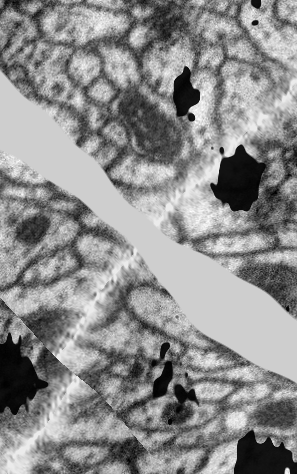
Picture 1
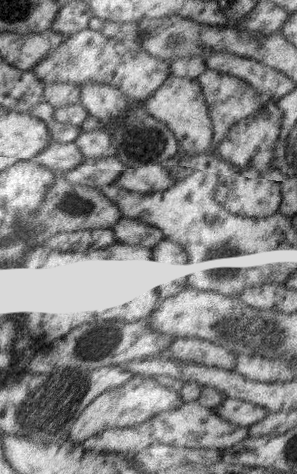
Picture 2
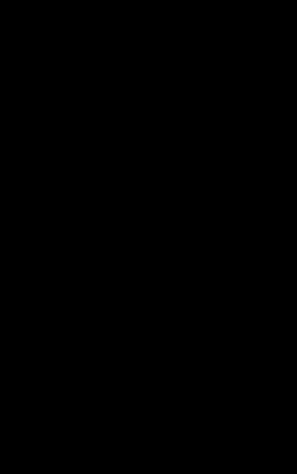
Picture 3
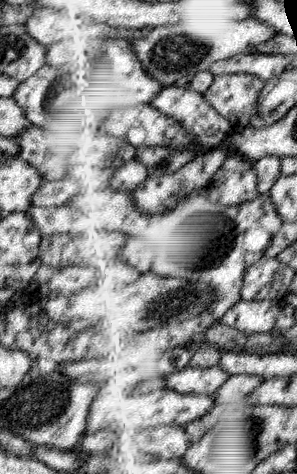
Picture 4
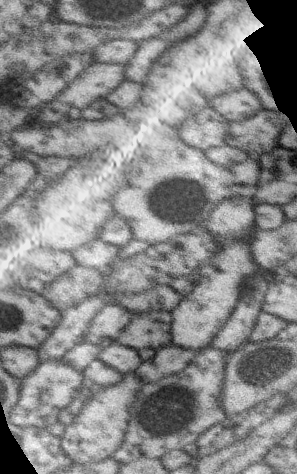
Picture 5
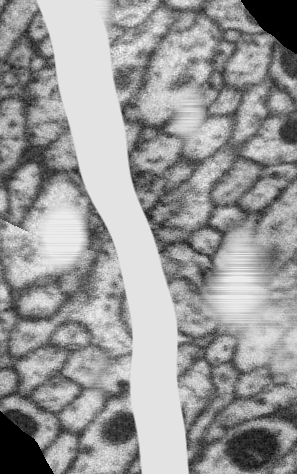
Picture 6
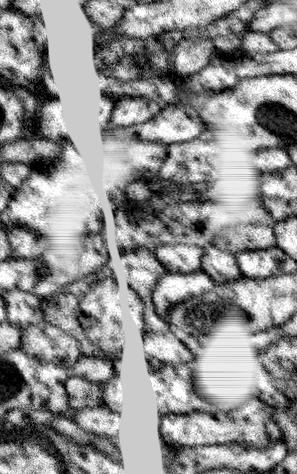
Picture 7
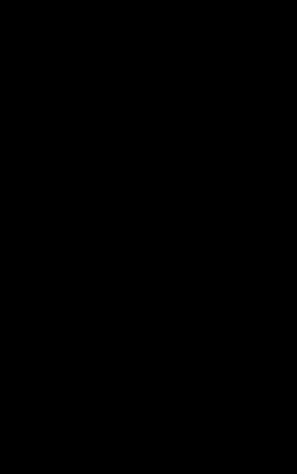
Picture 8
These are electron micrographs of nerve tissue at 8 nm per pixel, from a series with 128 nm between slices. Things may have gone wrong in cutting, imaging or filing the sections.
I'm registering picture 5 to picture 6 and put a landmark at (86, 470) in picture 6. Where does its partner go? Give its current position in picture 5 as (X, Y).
(242, 14)

